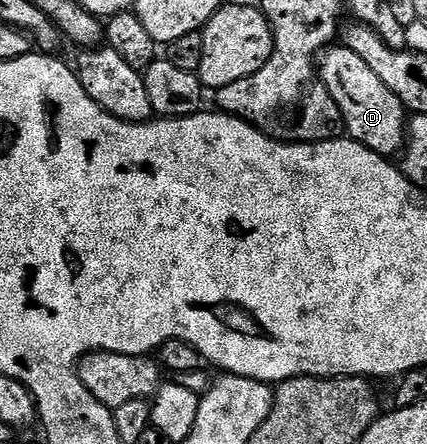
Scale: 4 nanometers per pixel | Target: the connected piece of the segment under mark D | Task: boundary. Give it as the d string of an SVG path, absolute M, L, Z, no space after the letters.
M344 46L330 47L320 57L319 79L335 102L340 123L349 131L346 132L348 139L386 158L396 157L402 151L403 133L407 128L405 103L376 77L375 70L371 70L363 58Z

